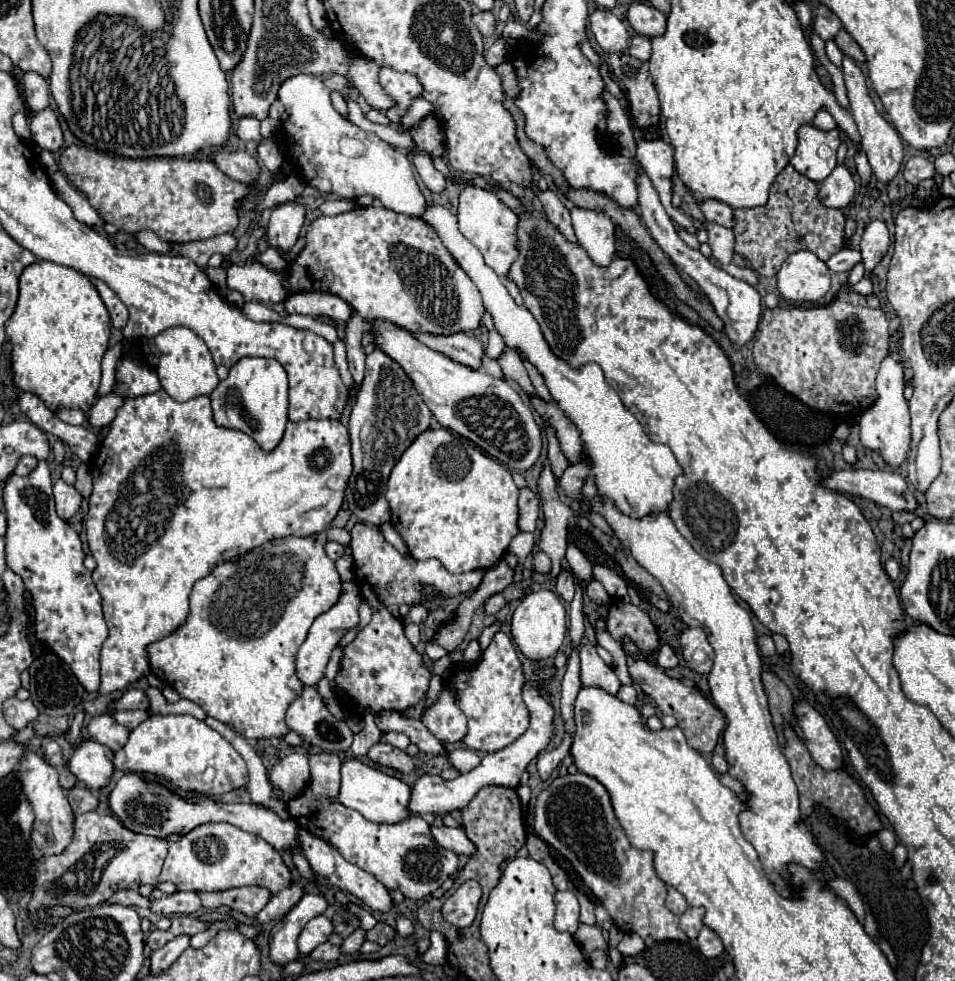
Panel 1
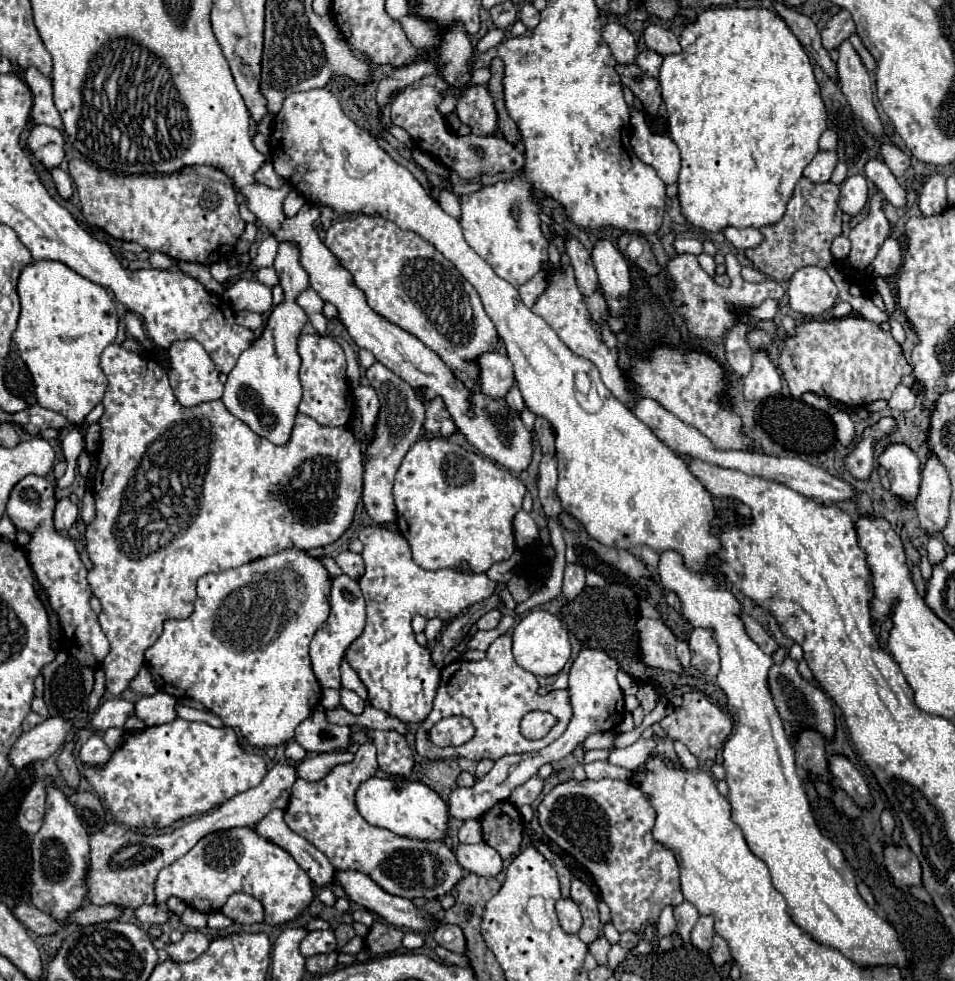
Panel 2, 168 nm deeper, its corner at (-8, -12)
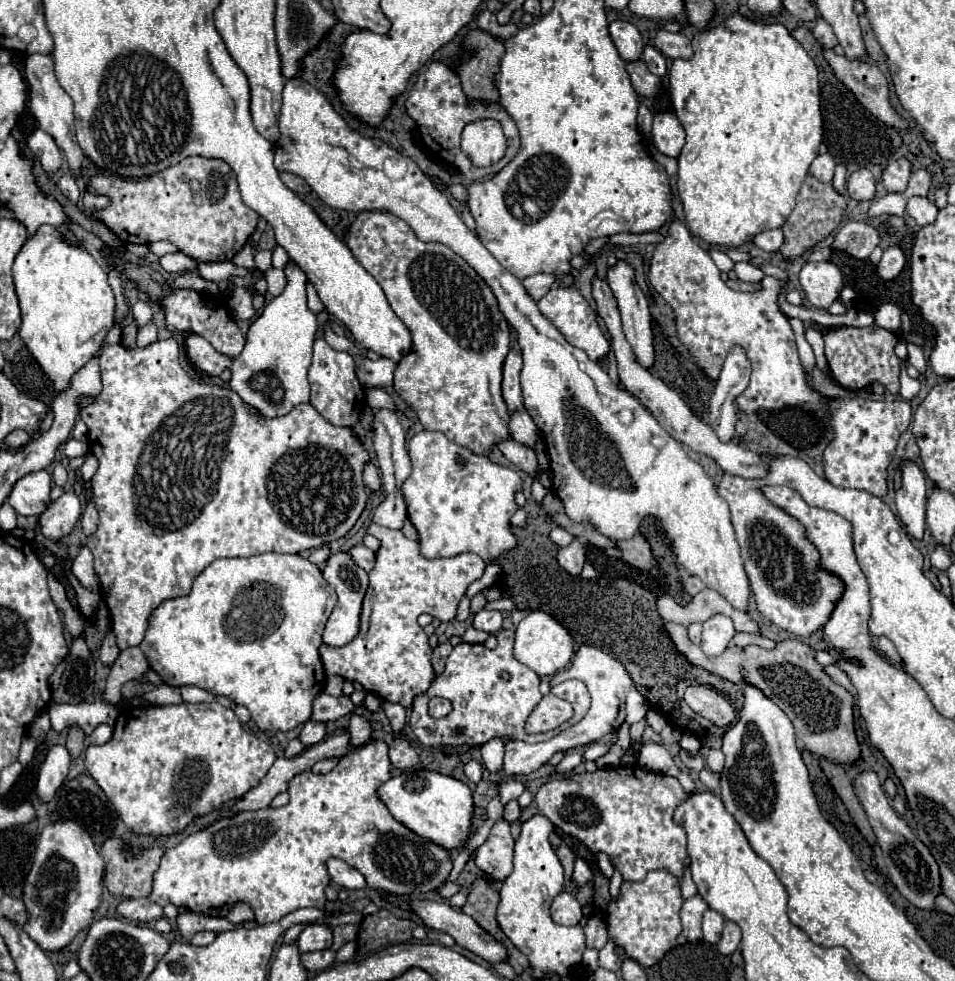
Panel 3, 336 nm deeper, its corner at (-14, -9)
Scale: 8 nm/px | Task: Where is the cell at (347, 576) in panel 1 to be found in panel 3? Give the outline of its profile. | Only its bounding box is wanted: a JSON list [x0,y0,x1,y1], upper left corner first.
[309,547,331,567]

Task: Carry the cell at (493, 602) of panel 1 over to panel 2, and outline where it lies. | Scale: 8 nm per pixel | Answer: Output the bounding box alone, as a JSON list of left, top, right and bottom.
[477,608,501,630]

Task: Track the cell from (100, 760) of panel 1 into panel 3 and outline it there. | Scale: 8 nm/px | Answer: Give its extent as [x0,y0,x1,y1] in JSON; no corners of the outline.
[89,725,113,745]

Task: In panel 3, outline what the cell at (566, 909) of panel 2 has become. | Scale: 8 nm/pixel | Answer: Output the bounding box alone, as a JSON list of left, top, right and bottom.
[551,893,583,925]

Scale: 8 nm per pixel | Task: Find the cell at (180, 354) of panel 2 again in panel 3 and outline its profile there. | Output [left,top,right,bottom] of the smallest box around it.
[185,335,231,377]

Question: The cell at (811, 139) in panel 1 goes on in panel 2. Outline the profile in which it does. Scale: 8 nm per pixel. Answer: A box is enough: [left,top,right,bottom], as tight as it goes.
[803,152,837,182]

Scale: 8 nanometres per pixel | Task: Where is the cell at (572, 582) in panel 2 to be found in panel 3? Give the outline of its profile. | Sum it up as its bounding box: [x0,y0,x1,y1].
[557,539,585,577]

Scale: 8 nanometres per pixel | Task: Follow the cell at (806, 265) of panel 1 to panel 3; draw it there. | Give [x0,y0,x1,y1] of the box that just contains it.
[799,261,843,309]

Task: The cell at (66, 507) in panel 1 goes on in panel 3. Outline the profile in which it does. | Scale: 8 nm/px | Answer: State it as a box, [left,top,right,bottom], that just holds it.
[39,491,81,539]

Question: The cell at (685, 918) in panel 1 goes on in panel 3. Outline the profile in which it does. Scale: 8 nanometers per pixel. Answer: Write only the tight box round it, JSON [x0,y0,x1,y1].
[703,909,725,945]

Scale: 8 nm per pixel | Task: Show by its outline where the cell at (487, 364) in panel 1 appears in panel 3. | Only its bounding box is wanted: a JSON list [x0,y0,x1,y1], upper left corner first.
[509,409,537,447]

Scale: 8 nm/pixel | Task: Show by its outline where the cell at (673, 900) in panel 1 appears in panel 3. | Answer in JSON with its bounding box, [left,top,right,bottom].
[681,895,707,941]

